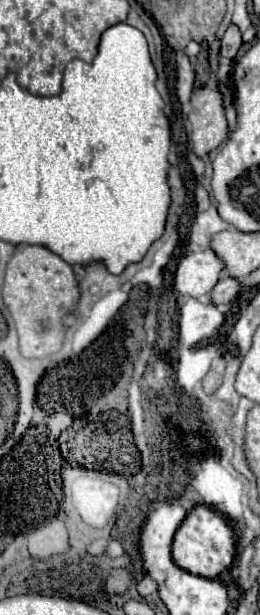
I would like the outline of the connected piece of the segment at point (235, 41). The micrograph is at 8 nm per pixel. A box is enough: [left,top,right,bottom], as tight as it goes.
[220,24,242,58]

